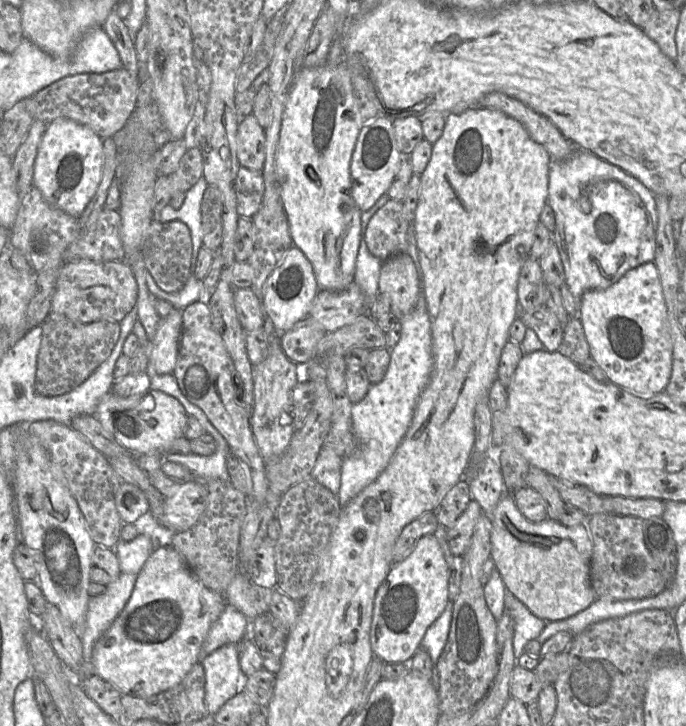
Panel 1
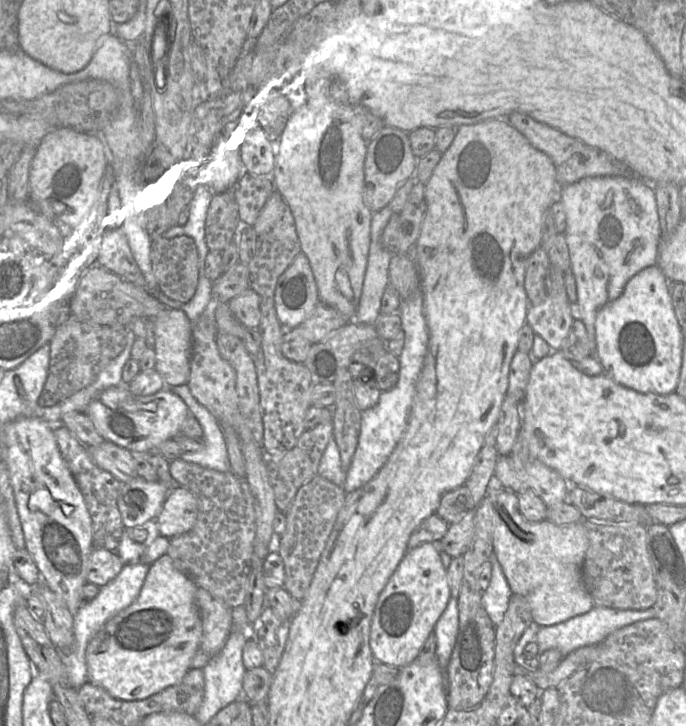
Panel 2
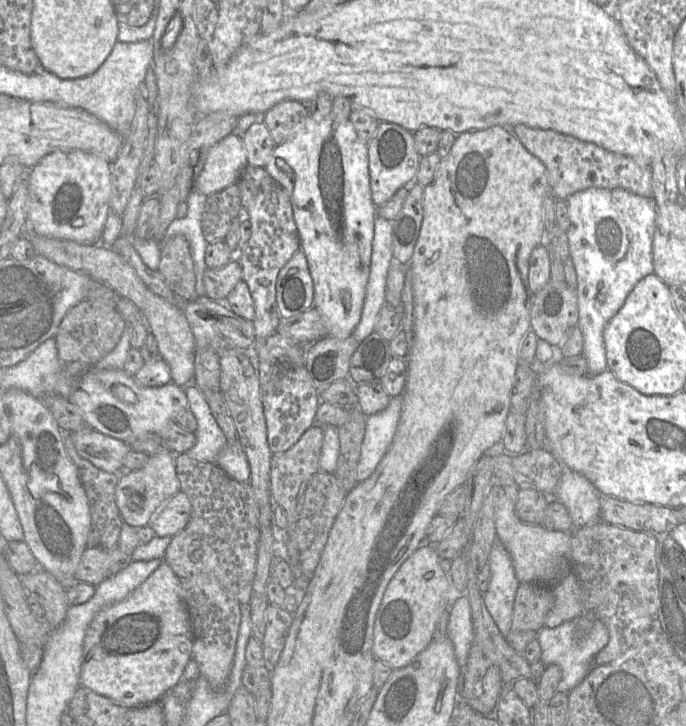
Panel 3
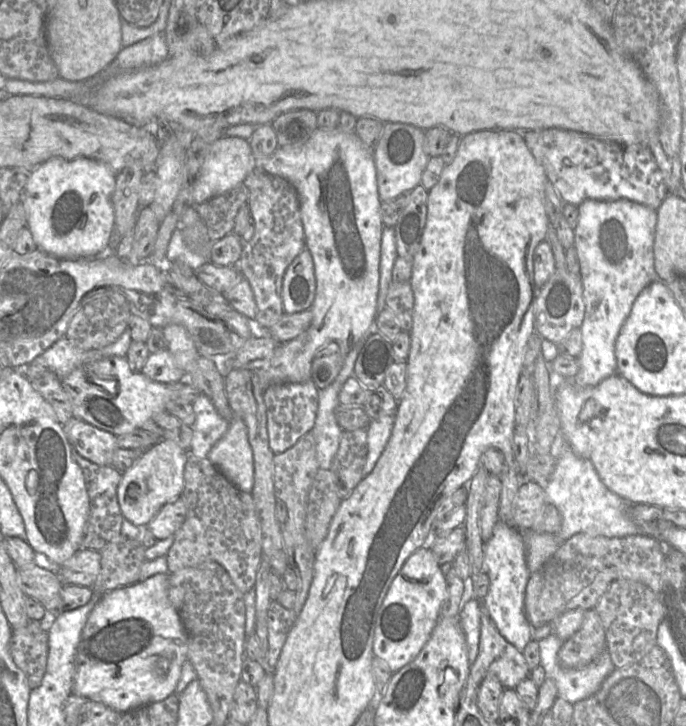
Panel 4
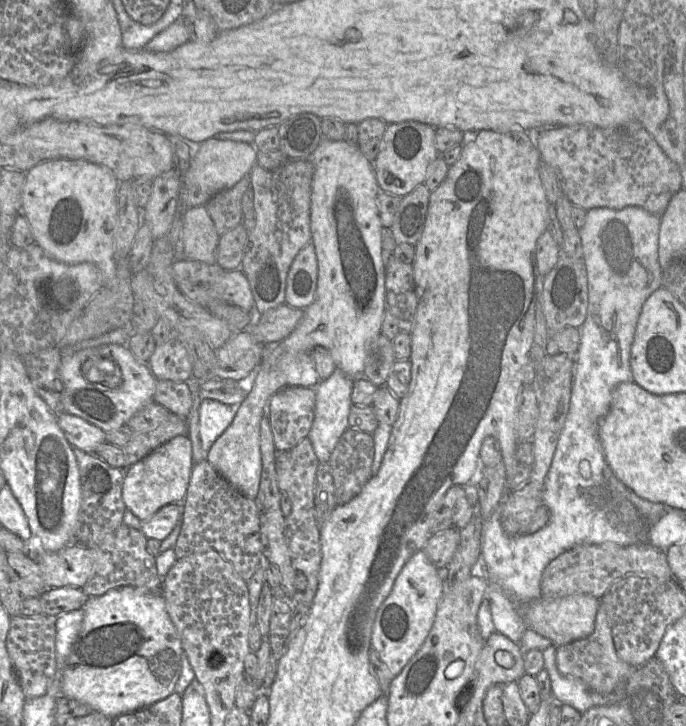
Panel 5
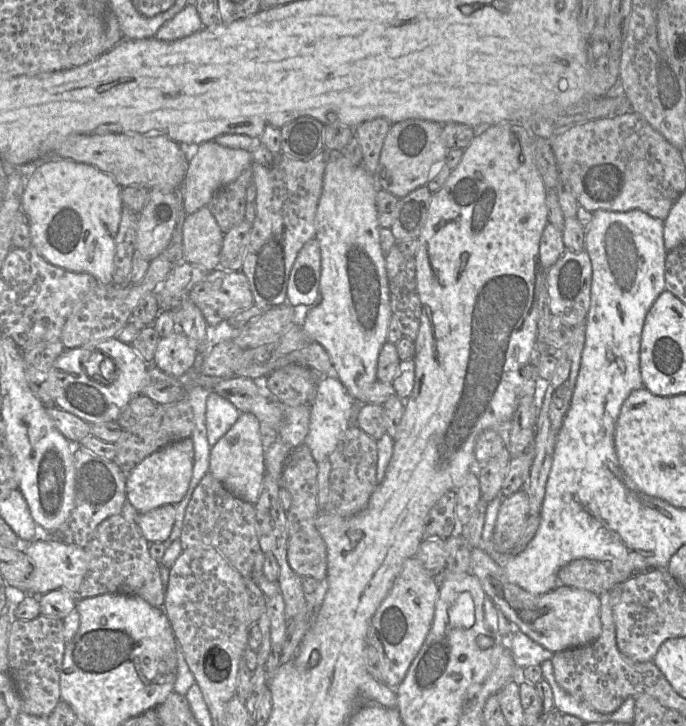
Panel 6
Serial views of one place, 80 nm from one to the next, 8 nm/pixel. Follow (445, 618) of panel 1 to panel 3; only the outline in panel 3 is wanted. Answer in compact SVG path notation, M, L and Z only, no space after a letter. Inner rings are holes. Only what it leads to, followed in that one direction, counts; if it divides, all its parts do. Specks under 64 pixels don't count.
M460 596L451 606L446 635L453 643L458 664L464 668L474 641L471 606L467 596Z

